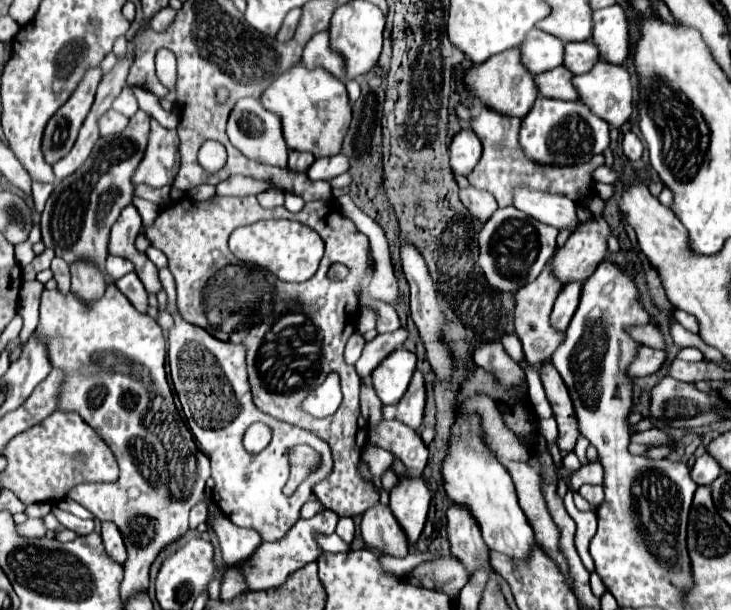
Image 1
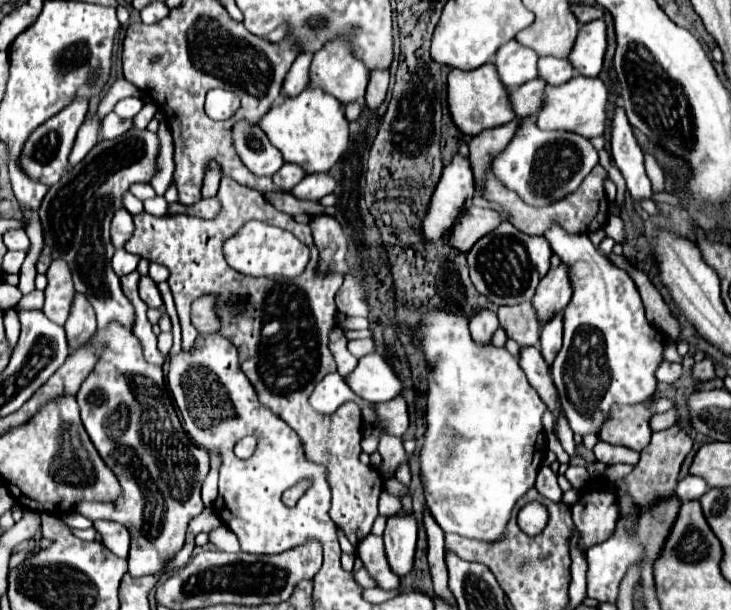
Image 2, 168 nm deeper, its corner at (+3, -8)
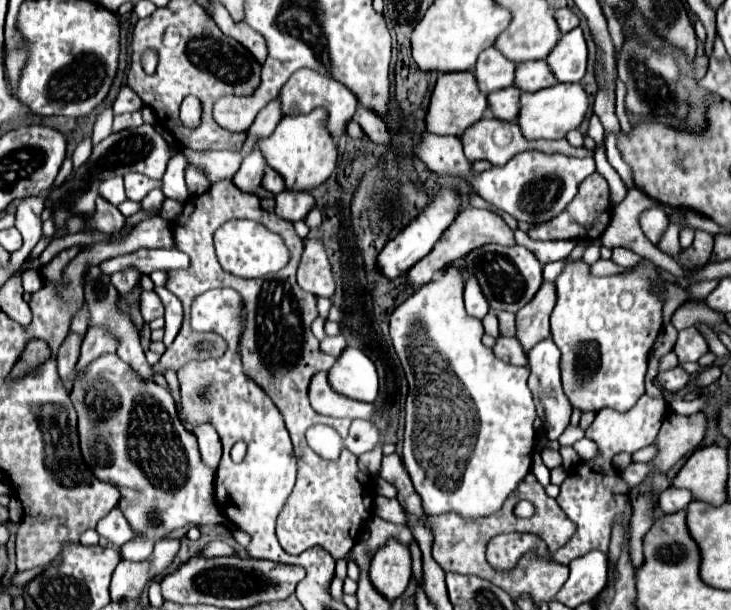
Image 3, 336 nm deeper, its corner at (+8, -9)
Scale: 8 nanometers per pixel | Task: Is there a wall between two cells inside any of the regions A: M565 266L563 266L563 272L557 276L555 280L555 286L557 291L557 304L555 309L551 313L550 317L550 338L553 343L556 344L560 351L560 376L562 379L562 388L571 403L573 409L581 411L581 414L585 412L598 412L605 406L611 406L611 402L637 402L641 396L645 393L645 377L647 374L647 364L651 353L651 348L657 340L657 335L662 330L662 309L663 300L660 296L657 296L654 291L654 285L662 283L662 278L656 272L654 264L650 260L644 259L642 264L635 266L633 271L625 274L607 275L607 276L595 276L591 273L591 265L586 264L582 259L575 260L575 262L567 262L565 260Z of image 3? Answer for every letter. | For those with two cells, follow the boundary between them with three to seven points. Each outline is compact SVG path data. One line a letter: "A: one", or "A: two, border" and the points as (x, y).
A: one

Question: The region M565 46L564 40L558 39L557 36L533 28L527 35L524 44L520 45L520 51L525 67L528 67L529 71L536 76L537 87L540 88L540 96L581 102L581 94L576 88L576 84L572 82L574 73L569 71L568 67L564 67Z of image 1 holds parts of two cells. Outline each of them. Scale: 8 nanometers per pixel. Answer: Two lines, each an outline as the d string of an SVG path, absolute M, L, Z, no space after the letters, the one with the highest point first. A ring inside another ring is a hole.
M533 28L524 44L520 45L520 51L525 67L538 76L564 65L565 46L564 40L558 39L557 36Z
M561 65L536 76L540 96L564 101L580 101L581 94L572 82L574 73L568 67Z

